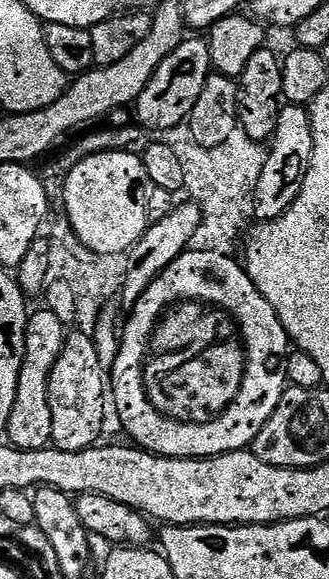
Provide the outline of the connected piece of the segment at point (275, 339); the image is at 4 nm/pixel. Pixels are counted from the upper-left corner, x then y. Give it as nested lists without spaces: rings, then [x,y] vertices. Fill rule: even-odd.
[[[188,249],[188,250],[187,250],[187,252],[185,252],[185,253],[182,253],[182,255],[180,255],[180,256],[179,256],[179,258],[178,258],[178,259],[176,259],[176,260],[175,260],[175,261],[174,261],[174,262],[173,262],[173,263],[169,263],[169,267],[168,267],[168,268],[167,268],[167,269],[165,269],[165,270],[163,270],[163,272],[162,272],[162,273],[160,273],[160,274],[159,274],[159,277],[158,277],[158,279],[157,279],[157,280],[156,280],[156,281],[154,281],[154,283],[152,283],[152,284],[151,284],[151,286],[149,286],[149,287],[148,287],[148,289],[147,289],[147,290],[146,290],[146,291],[145,291],[145,295],[144,295],[144,296],[143,296],[143,297],[142,297],[142,298],[141,298],[141,300],[140,300],[140,301],[136,301],[136,302],[134,302],[134,305],[133,305],[133,309],[136,309],[136,313],[135,313],[135,314],[133,314],[133,315],[132,315],[132,317],[131,317],[131,318],[129,318],[129,319],[128,319],[128,321],[127,321],[127,318],[126,318],[126,321],[125,321],[125,324],[124,324],[124,325],[123,325],[123,326],[122,326],[122,329],[121,329],[121,340],[120,340],[120,342],[119,342],[119,354],[118,354],[118,355],[117,355],[117,363],[113,363],[113,367],[112,367],[112,368],[111,368],[111,369],[110,369],[110,371],[109,371],[109,393],[110,393],[110,396],[111,396],[111,393],[112,393],[112,395],[113,395],[113,396],[115,396],[115,413],[116,413],[116,415],[117,415],[117,416],[119,416],[119,421],[120,421],[120,423],[121,423],[121,424],[123,424],[123,429],[124,429],[124,431],[125,431],[125,432],[127,432],[127,433],[128,433],[128,435],[129,435],[129,436],[131,436],[131,437],[132,437],[132,439],[133,439],[133,440],[135,440],[135,441],[132,441],[132,442],[134,442],[134,444],[135,444],[135,445],[136,445],[136,446],[138,446],[138,448],[140,448],[140,449],[142,449],[142,450],[144,450],[144,451],[146,451],[146,452],[148,452],[148,453],[156,453],[156,454],[157,454],[157,455],[158,455],[158,457],[181,457],[181,458],[184,458],[184,459],[202,459],[202,458],[205,458],[205,457],[220,457],[220,456],[221,456],[221,455],[222,455],[222,453],[238,453],[238,452],[240,452],[240,451],[243,451],[243,450],[246,450],[246,449],[247,449],[247,448],[248,448],[248,447],[251,447],[251,446],[254,446],[254,444],[255,444],[255,440],[256,440],[256,439],[257,439],[257,435],[258,435],[258,434],[259,434],[259,432],[260,432],[260,431],[261,431],[261,427],[265,427],[265,423],[269,423],[269,419],[270,419],[270,418],[271,418],[271,416],[272,416],[272,415],[273,415],[273,411],[277,411],[277,403],[281,403],[281,399],[282,399],[282,398],[283,398],[283,390],[284,390],[284,388],[285,388],[285,386],[286,386],[286,385],[287,385],[287,384],[288,384],[288,380],[287,380],[287,354],[288,354],[288,353],[290,353],[290,352],[292,352],[292,349],[293,349],[293,342],[292,342],[292,340],[291,340],[291,338],[290,338],[290,337],[288,337],[288,335],[287,335],[287,332],[286,332],[286,331],[285,331],[285,327],[284,327],[284,326],[283,326],[283,324],[282,324],[282,323],[280,323],[280,322],[279,322],[279,316],[277,316],[277,315],[276,315],[276,314],[275,314],[275,312],[274,312],[274,311],[273,311],[273,307],[272,307],[272,306],[271,306],[271,304],[269,304],[269,302],[268,302],[268,301],[267,301],[267,300],[266,300],[266,299],[265,299],[265,295],[261,295],[261,291],[257,291],[257,287],[256,287],[256,286],[255,286],[255,285],[254,285],[254,284],[253,284],[253,282],[252,282],[252,281],[251,281],[251,276],[249,276],[249,274],[248,274],[248,273],[247,273],[247,271],[246,271],[246,268],[244,268],[244,266],[243,266],[243,265],[242,265],[242,264],[240,264],[240,262],[239,262],[239,265],[238,265],[238,263],[237,263],[237,262],[235,262],[235,261],[234,261],[234,259],[235,259],[235,257],[234,257],[234,256],[231,256],[231,255],[230,255],[230,256],[227,256],[227,255],[225,255],[225,254],[213,254],[213,252],[212,252],[212,251],[193,251],[193,250],[191,250],[191,249]],[[174,301],[183,301],[183,303],[182,303],[182,305],[179,305],[179,306],[177,306],[177,307],[176,307],[176,309],[175,309],[175,310],[173,310],[173,311],[172,311],[172,313],[171,313],[171,314],[166,314],[166,316],[164,316],[164,314],[162,314],[162,313],[163,313],[163,312],[165,312],[165,311],[166,311],[166,309],[167,309],[167,305],[171,305],[171,304],[173,304],[173,303],[174,303]],[[200,303],[202,303],[202,304],[204,304],[204,305],[214,305],[214,306],[215,306],[215,308],[216,308],[216,309],[224,309],[224,310],[225,310],[225,312],[227,312],[227,313],[230,313],[230,314],[231,314],[231,316],[232,316],[232,317],[234,317],[234,318],[235,318],[235,323],[236,323],[236,325],[238,325],[238,326],[239,326],[239,335],[240,335],[240,337],[242,337],[242,339],[243,339],[243,348],[244,348],[244,349],[246,349],[246,351],[247,351],[247,370],[246,370],[246,371],[245,371],[245,375],[244,375],[244,376],[243,376],[243,382],[242,382],[242,383],[241,383],[241,391],[240,391],[240,392],[239,392],[239,393],[238,393],[238,395],[237,395],[237,396],[235,396],[235,398],[234,398],[234,399],[233,399],[233,403],[232,403],[232,404],[231,404],[231,406],[230,406],[230,407],[228,407],[228,408],[227,408],[227,409],[226,409],[226,411],[224,411],[224,413],[223,413],[223,414],[221,414],[221,415],[220,415],[220,416],[219,416],[219,417],[216,417],[216,418],[215,418],[215,420],[214,420],[214,421],[206,421],[206,422],[205,422],[205,423],[189,423],[189,422],[188,422],[188,421],[175,421],[175,420],[174,420],[174,419],[173,419],[173,418],[171,418],[171,416],[173,416],[173,415],[181,415],[181,411],[173,411],[173,407],[175,407],[175,405],[173,405],[173,401],[171,401],[171,397],[169,397],[169,395],[167,395],[167,393],[147,393],[147,388],[146,388],[146,387],[145,387],[145,383],[144,383],[144,382],[143,382],[143,367],[144,367],[144,365],[146,365],[146,363],[147,363],[147,359],[148,359],[148,356],[149,356],[149,354],[150,354],[150,351],[151,351],[151,339],[157,339],[157,335],[156,335],[156,333],[155,333],[155,331],[161,331],[161,327],[165,327],[165,324],[166,324],[166,325],[167,325],[167,333],[169,333],[169,335],[175,335],[175,333],[179,333],[179,331],[181,331],[181,327],[187,327],[187,325],[189,325],[189,323],[191,323],[191,321],[193,321],[193,317],[195,317],[195,313],[193,313],[193,307],[198,307],[198,306],[199,306],[199,304],[200,304]]]

